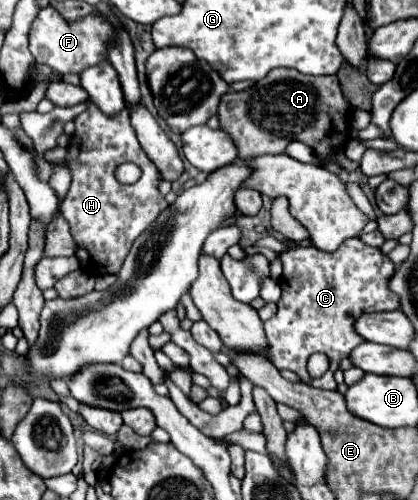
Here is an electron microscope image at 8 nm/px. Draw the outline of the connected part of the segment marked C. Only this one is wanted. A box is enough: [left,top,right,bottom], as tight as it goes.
[265,237,399,389]

